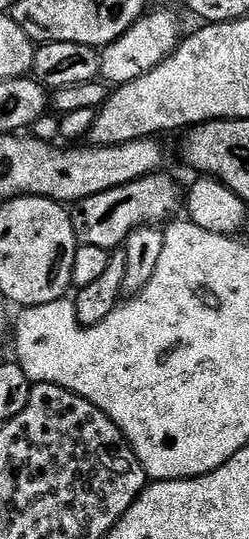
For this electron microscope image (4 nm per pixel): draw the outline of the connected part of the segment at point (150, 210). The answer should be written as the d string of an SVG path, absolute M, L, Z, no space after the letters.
M164 175L143 177L133 184L98 193L88 201L78 202L74 210L75 235L79 245L99 247L108 251L118 250L126 246L128 239L136 229L162 226L162 221L170 222L175 208L180 208L181 193L175 190L175 185Z

